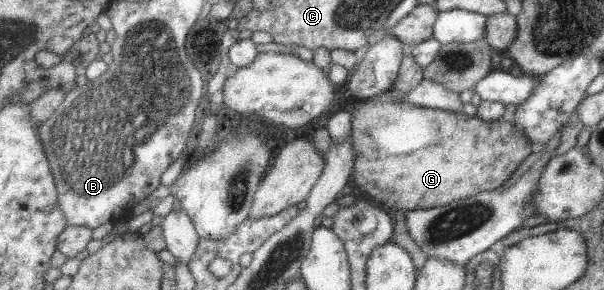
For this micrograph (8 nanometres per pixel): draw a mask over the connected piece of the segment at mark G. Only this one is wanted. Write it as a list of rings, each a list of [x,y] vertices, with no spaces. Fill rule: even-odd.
[[[362,101],[361,106],[351,112],[349,136],[354,153],[351,181],[387,211],[439,207],[482,191],[496,190],[535,150],[532,143],[513,128],[511,120],[501,117],[494,122],[484,122],[462,111],[417,107],[407,101]]]

